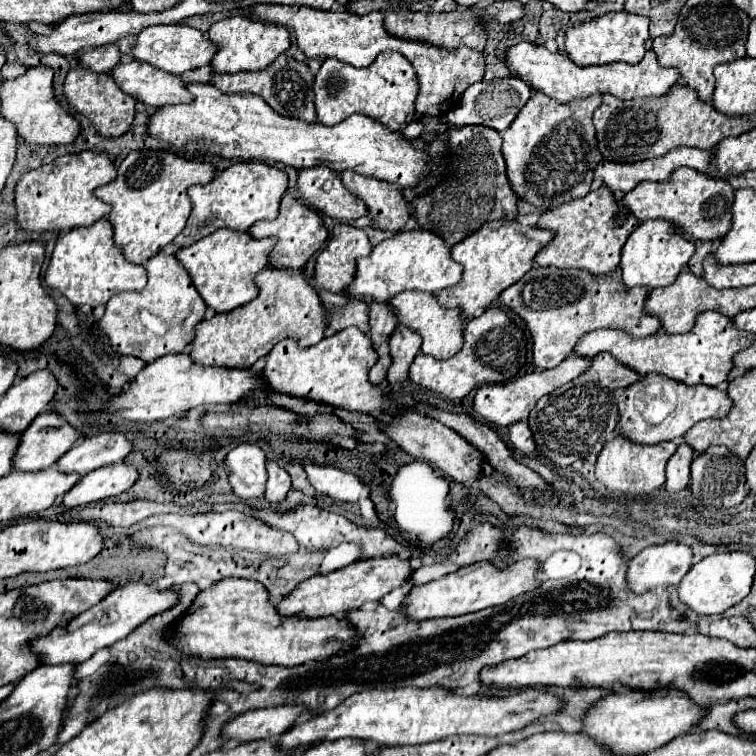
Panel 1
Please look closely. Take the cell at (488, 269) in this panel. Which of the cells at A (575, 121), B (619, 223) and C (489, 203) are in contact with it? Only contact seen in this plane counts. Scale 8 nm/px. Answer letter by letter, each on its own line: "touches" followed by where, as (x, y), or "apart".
A: apart
B: touches (546, 244)
C: touches (481, 227)

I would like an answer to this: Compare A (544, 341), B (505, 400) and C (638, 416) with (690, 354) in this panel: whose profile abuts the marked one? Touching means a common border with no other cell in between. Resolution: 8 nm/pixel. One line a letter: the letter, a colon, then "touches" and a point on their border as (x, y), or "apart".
A: touches (614, 328)
B: touches (581, 357)
C: touches (677, 381)

